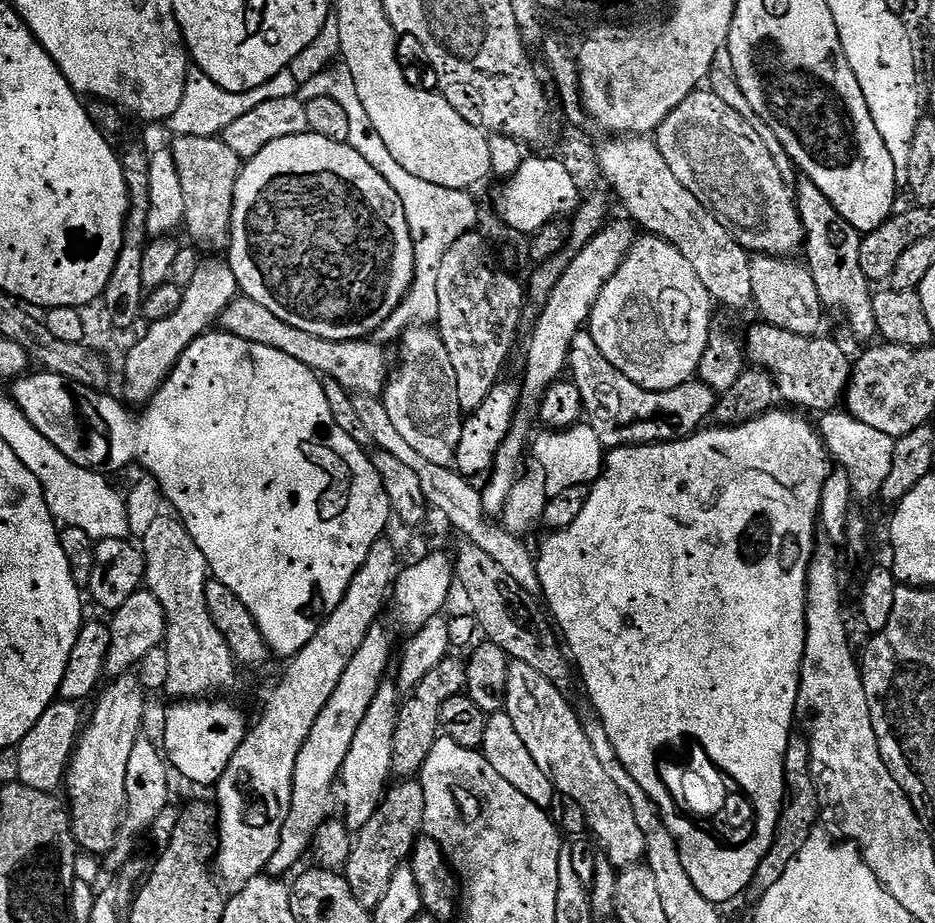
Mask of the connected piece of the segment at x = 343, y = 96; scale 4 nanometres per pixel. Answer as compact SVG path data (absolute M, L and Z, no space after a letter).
M335 64L317 77L310 78L309 82L299 85L297 96L305 102L314 98L334 98L334 102L346 110L346 118L350 118L350 138L347 143L358 150L358 154L362 154L362 158L366 158L366 162L370 162L370 166L374 166L374 170L378 170L386 182L390 182L390 187L394 189L394 194L398 194L406 210L406 222L414 242L416 277L412 280L407 298L374 334L375 343L388 346L395 336L396 339L403 337L410 328L435 325L438 318L438 270L442 270L442 258L446 258L446 252L450 246L454 246L454 242L458 242L458 238L477 227L476 219L480 212L476 209L473 193L463 188L434 186L434 182L422 182L422 178L414 178L414 174L402 170L402 166L394 162L394 154L386 150L386 142L378 138L374 122L370 122L370 114L366 114L362 98L358 98L353 75L343 64Z

